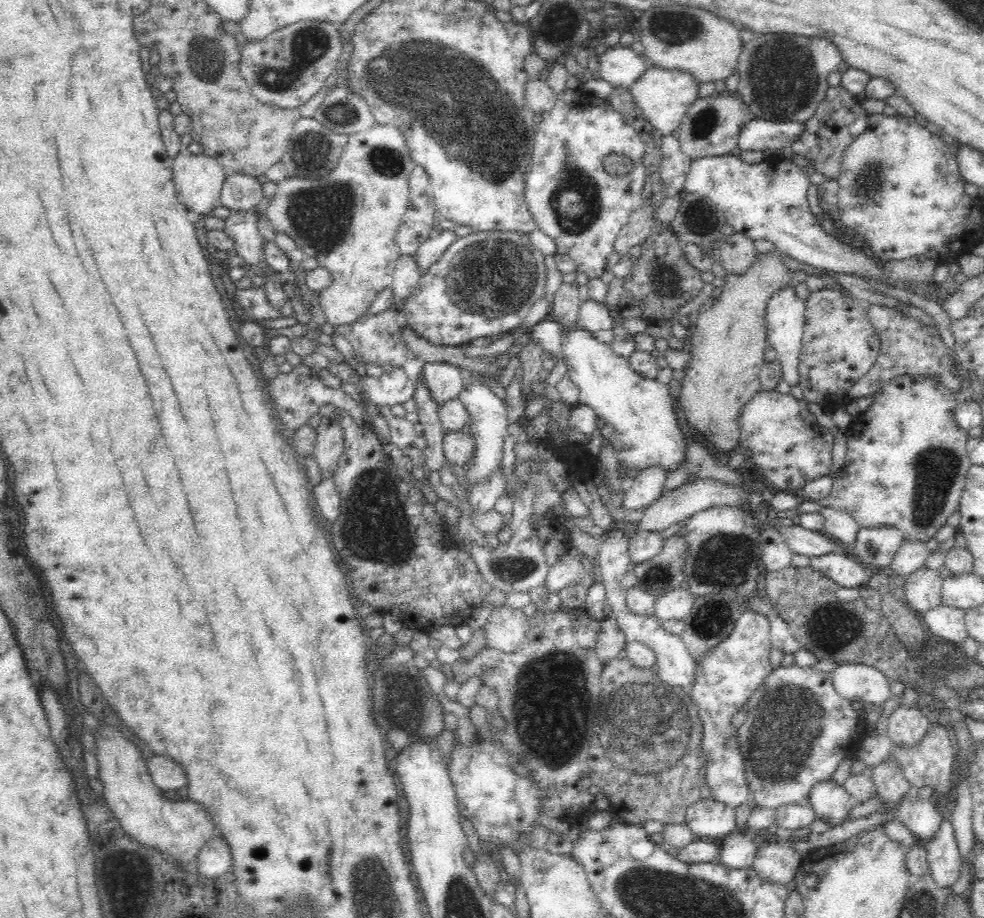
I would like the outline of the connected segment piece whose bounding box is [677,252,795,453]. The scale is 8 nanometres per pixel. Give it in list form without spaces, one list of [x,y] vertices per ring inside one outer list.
[[[757,252],[756,258],[752,260],[750,268],[740,274],[724,273],[722,275],[724,284],[721,286],[722,294],[714,301],[711,308],[705,312],[698,312],[697,321],[692,323],[693,330],[691,338],[690,369],[685,370],[681,387],[677,391],[679,406],[684,409],[686,420],[696,433],[704,440],[714,444],[722,452],[732,453],[739,450],[739,433],[741,432],[736,421],[740,408],[750,398],[761,390],[759,373],[765,364],[764,352],[767,348],[767,329],[765,324],[766,308],[772,296],[783,288],[793,283],[795,273],[788,268],[781,255],[775,252]]]

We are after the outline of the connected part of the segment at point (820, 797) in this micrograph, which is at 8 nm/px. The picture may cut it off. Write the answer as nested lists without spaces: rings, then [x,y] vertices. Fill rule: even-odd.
[[[832,778],[816,782],[811,787],[809,806],[815,816],[828,822],[830,827],[842,825],[854,805],[852,796]]]

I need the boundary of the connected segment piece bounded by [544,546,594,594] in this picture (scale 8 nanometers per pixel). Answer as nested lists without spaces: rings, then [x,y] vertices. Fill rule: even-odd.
[[[570,546],[562,560],[549,566],[544,587],[556,594],[559,590],[570,588],[574,584],[590,587],[593,582],[593,578],[584,568],[582,556],[574,547]]]

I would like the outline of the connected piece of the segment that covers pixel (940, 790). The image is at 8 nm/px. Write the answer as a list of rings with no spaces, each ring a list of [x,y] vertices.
[[[935,720],[932,721],[928,727],[927,733],[922,737],[922,740],[911,749],[904,749],[900,745],[894,745],[889,752],[889,758],[896,764],[899,764],[906,777],[908,785],[917,791],[923,787],[934,786],[933,796],[938,798],[947,798],[948,792],[952,788],[954,779],[954,768],[956,759],[954,759],[954,752],[952,751],[952,742],[948,737],[948,730],[946,726],[939,725]]]

